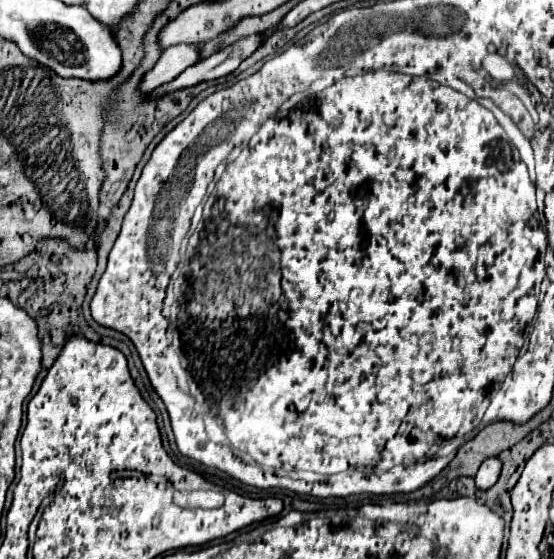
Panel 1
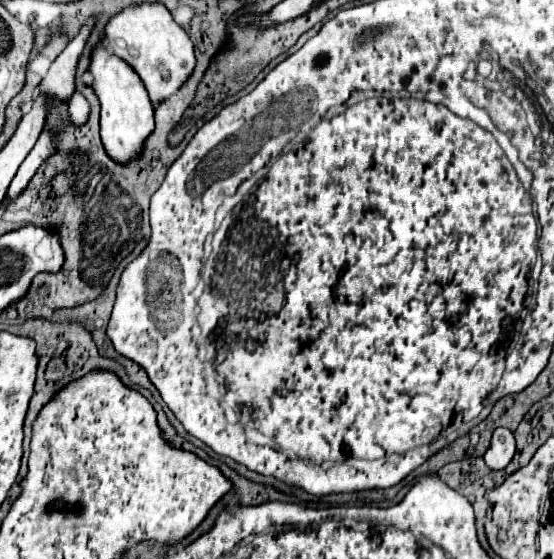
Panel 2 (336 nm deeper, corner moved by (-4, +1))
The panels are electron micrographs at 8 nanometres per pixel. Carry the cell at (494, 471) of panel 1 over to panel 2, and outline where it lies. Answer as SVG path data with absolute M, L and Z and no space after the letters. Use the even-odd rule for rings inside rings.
M496 428L494 436L492 436L492 442L490 442L490 446L484 454L484 460L486 460L488 468L500 470L500 468L508 466L514 452L516 452L514 434L508 428Z

